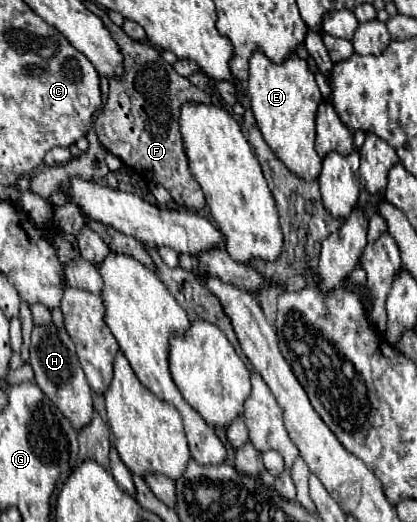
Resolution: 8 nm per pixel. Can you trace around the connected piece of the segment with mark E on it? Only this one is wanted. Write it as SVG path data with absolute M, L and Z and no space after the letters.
M254 53L250 59L250 79L248 79L250 109L262 131L264 141L272 153L300 179L314 181L320 175L322 159L314 149L316 139L316 109L322 101L320 89L314 81L314 73L308 63L292 53L284 63L274 63L262 53Z

